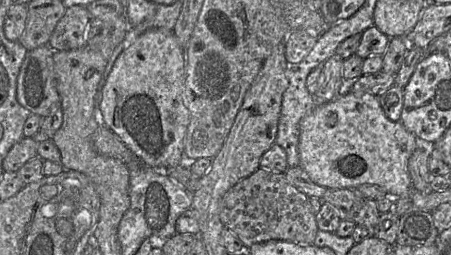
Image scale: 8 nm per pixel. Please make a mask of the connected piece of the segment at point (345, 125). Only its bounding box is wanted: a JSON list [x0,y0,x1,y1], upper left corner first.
[298,92,419,197]

